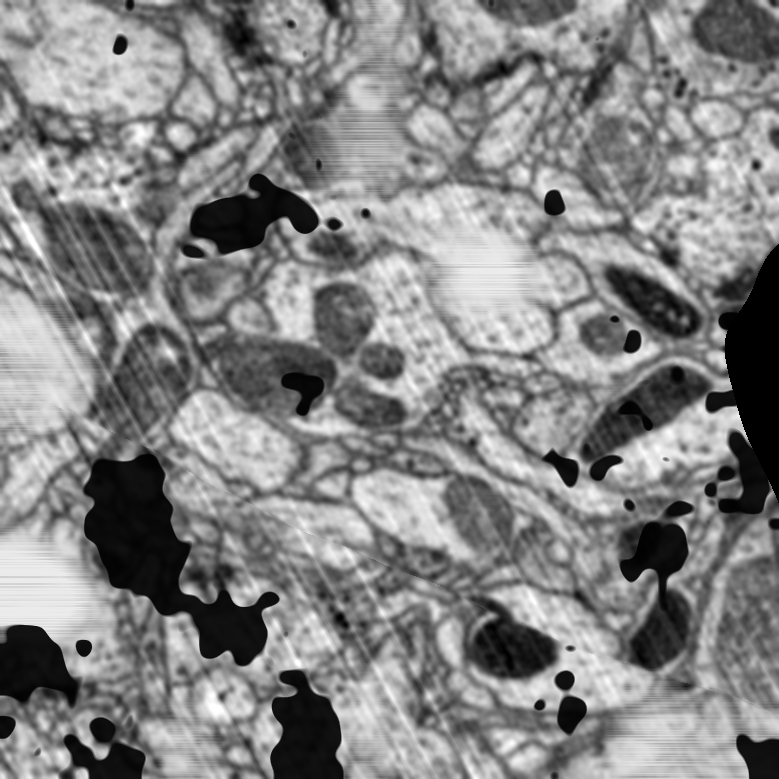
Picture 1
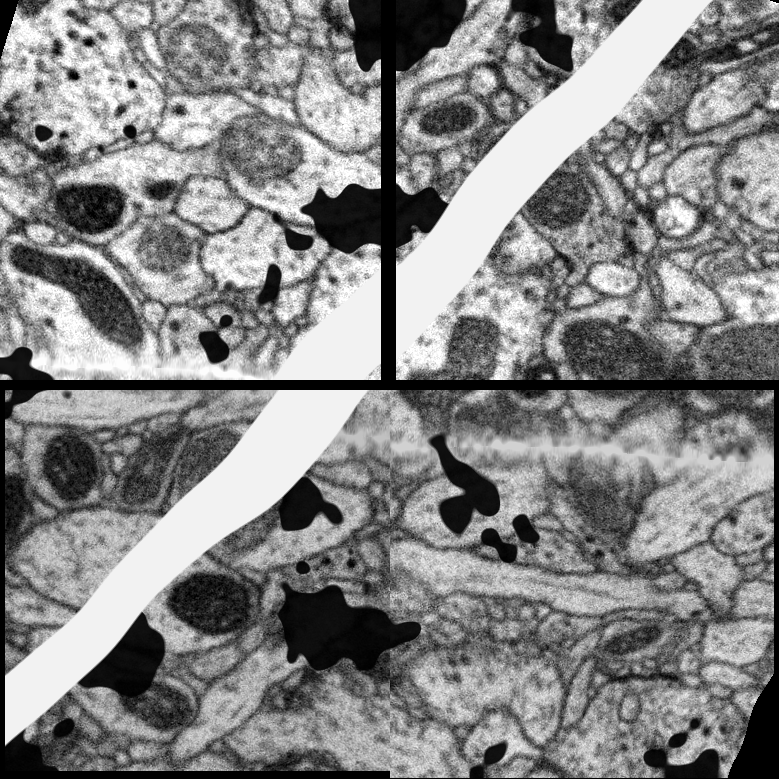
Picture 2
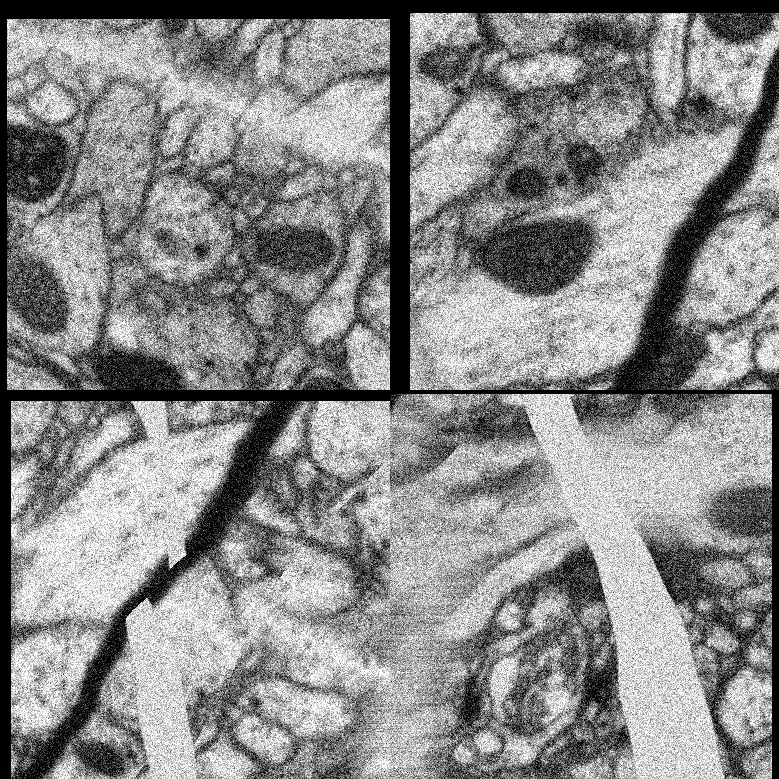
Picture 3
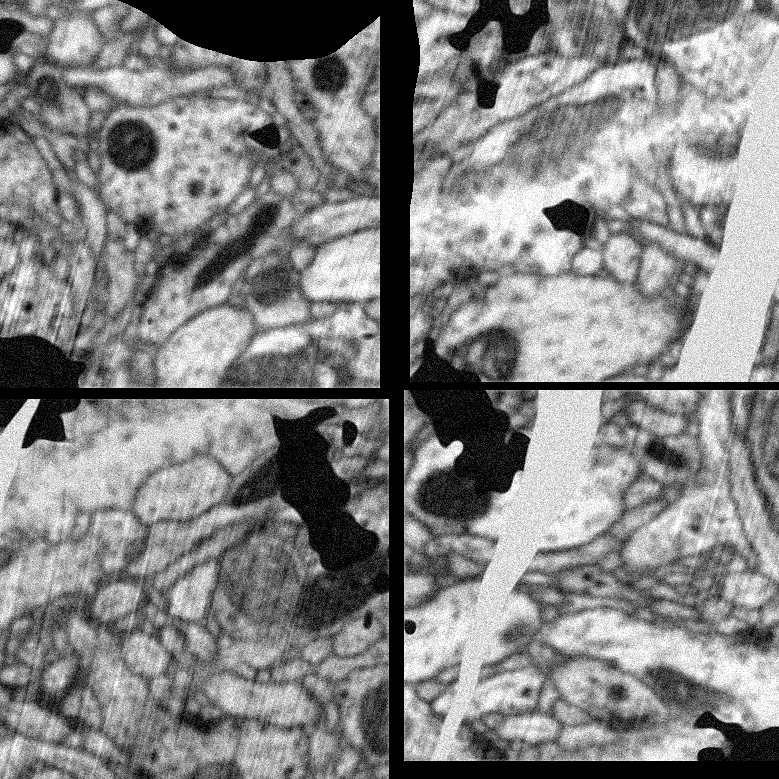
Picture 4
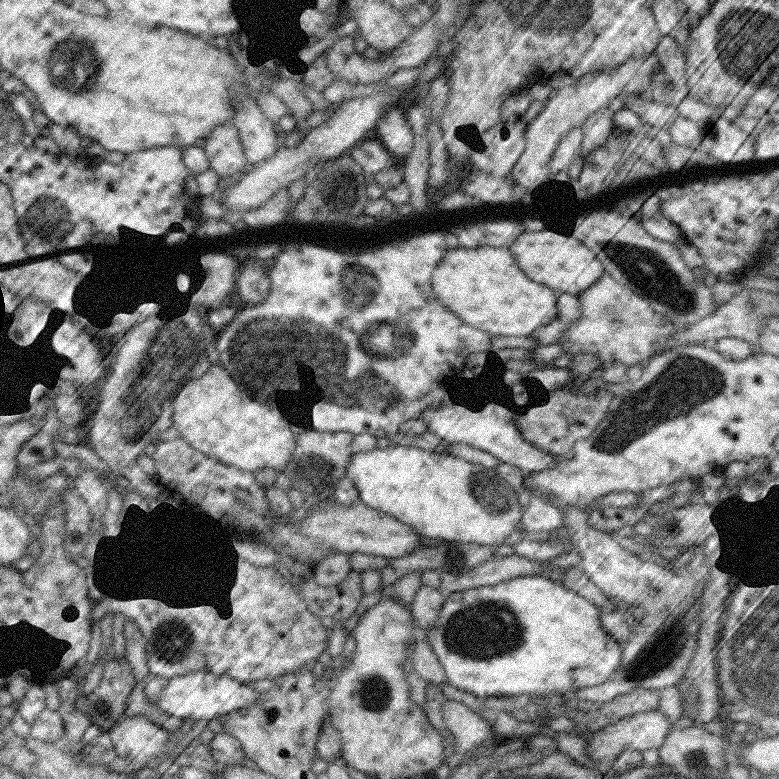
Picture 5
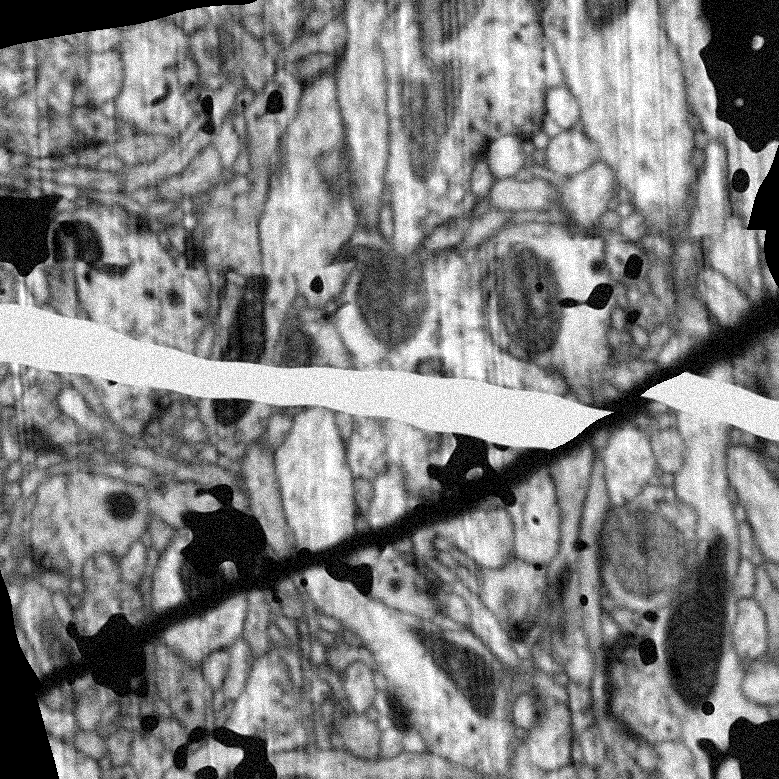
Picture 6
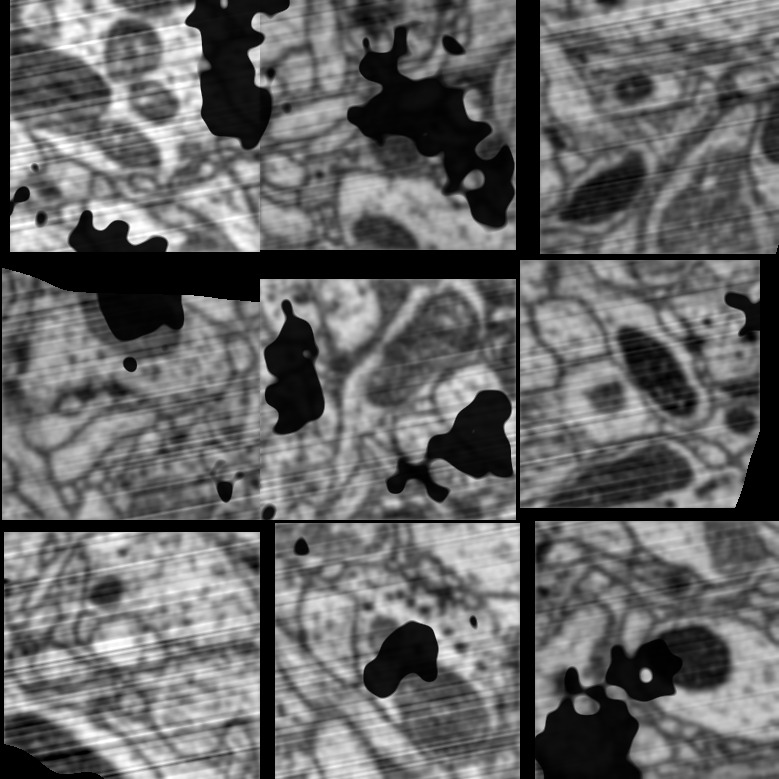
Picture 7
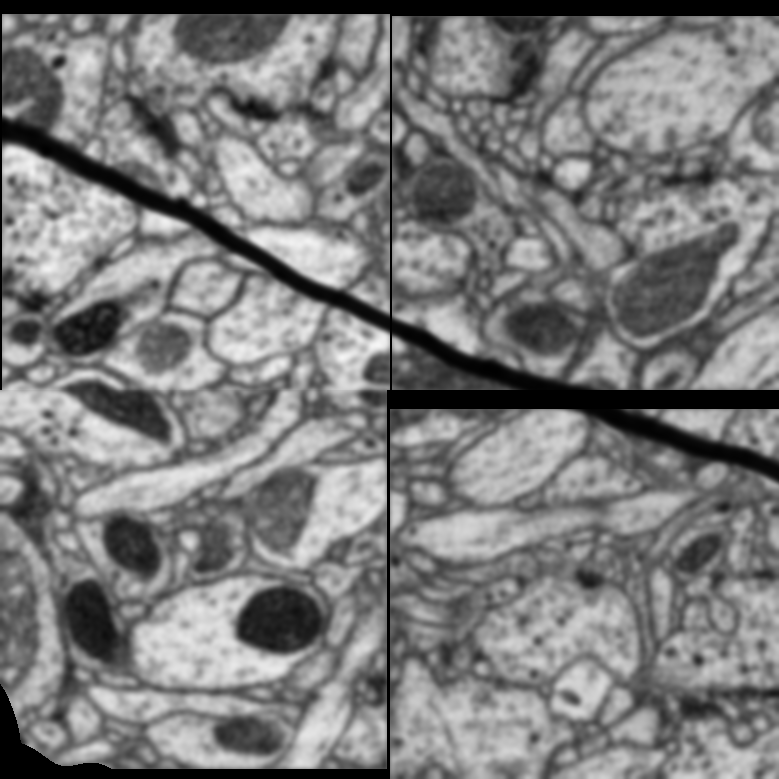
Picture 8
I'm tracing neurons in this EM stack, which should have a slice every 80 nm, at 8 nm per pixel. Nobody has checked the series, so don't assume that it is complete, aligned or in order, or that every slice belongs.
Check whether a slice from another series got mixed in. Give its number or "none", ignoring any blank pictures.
3

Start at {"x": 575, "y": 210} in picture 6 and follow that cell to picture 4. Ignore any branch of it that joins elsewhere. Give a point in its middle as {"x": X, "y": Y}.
{"x": 657, "y": 268}

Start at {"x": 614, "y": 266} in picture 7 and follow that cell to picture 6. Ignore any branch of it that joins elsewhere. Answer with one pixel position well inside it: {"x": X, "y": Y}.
{"x": 629, "y": 461}

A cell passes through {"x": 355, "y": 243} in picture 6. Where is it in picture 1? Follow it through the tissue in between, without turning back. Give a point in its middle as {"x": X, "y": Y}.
{"x": 317, "y": 371}

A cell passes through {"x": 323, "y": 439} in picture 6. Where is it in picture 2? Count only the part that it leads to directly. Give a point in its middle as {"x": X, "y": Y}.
{"x": 272, "y": 520}

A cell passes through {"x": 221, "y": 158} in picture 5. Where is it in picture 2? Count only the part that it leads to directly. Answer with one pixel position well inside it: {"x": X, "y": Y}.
{"x": 692, "y": 175}

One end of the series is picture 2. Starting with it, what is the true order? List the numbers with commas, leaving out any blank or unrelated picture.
2, 8, 1, 7, 5, 4, 6

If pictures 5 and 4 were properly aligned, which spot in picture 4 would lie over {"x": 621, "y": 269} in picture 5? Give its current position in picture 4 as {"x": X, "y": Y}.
{"x": 250, "y": 477}

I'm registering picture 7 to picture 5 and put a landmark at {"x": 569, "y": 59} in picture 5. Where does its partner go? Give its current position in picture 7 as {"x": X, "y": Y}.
{"x": 138, "y": 378}

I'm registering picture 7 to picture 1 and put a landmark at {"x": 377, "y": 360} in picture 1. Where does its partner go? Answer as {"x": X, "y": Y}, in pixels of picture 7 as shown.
{"x": 151, "y": 103}

